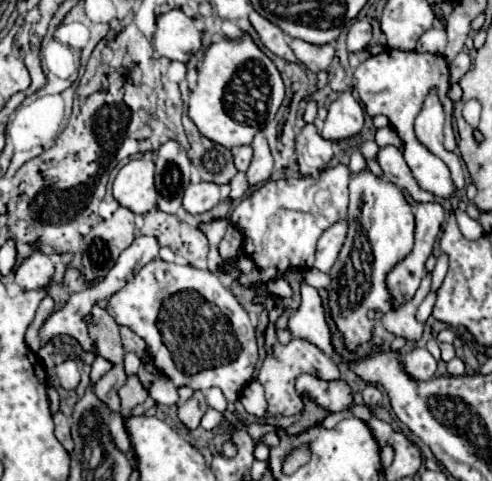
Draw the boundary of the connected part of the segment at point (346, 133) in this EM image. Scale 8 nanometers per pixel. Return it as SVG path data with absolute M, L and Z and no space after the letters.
M348 89L340 93L340 97L328 107L328 117L324 121L322 137L330 141L348 139L360 133L364 125L364 111L360 101L354 97L354 91Z

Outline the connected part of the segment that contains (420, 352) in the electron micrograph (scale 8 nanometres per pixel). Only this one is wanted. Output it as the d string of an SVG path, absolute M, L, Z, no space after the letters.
M416 347L416 349L408 351L404 355L402 363L404 363L406 373L412 379L416 379L416 381L428 381L428 379L432 379L434 373L436 373L436 365L438 365L436 359L430 355L430 351L424 349L424 347Z

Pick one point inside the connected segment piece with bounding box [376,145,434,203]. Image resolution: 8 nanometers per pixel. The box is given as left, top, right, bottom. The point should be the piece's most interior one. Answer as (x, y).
(391, 160)

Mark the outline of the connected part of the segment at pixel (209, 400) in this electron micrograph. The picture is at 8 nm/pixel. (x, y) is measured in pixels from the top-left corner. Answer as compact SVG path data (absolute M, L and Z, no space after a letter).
M212 387L212 389L204 391L204 395L206 395L206 403L210 408L216 409L216 411L220 411L220 413L226 411L228 401L224 399L224 395L222 395L222 391L220 391L218 387Z

